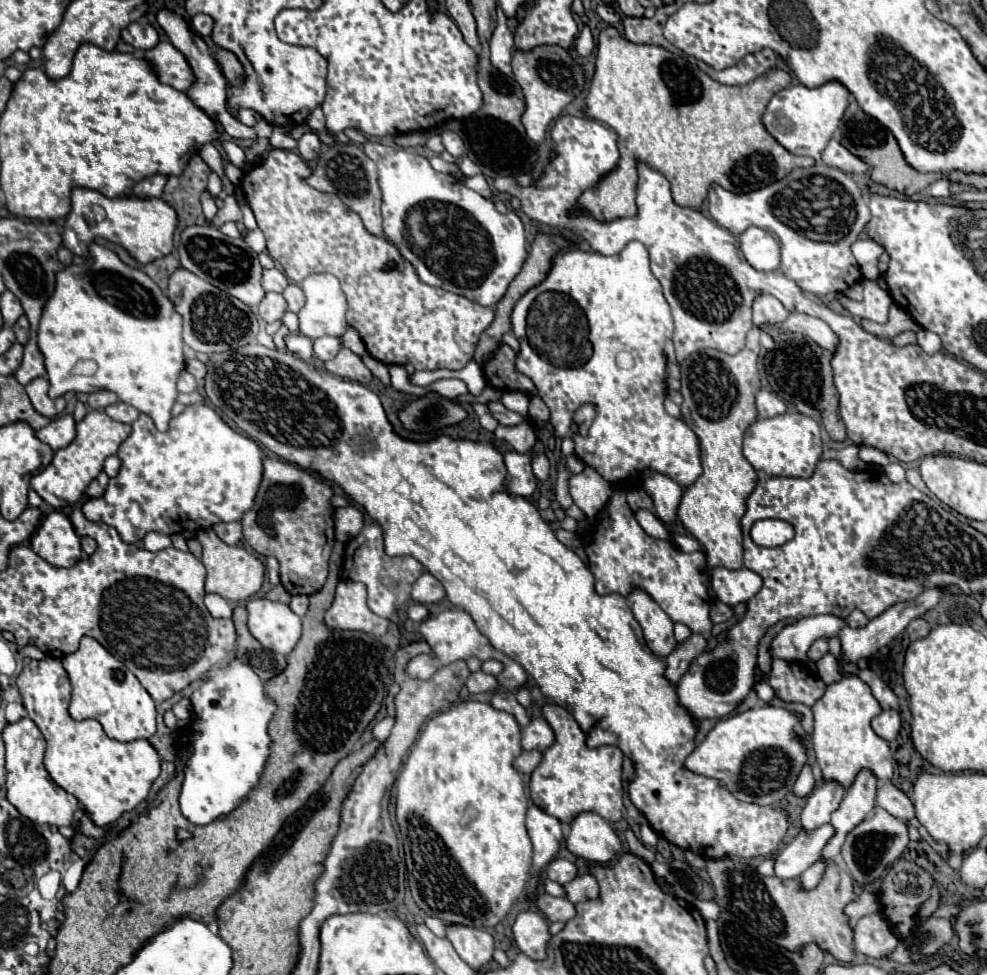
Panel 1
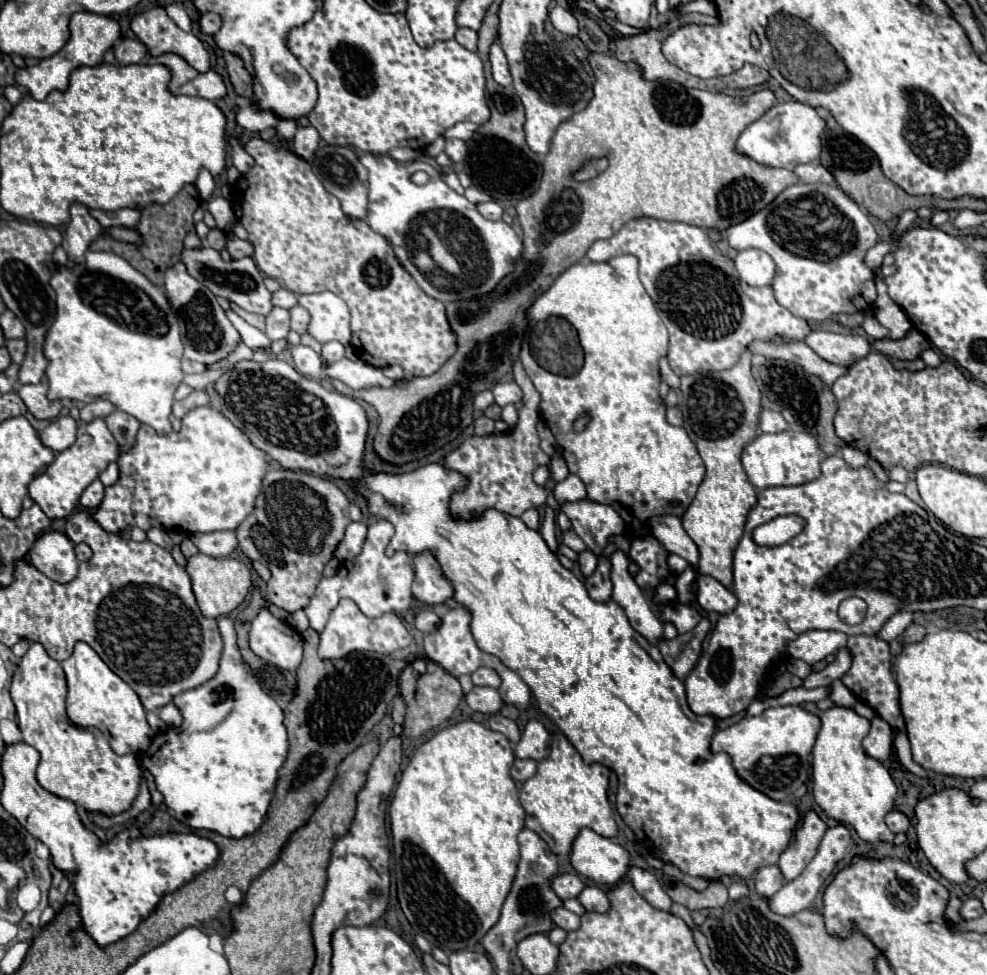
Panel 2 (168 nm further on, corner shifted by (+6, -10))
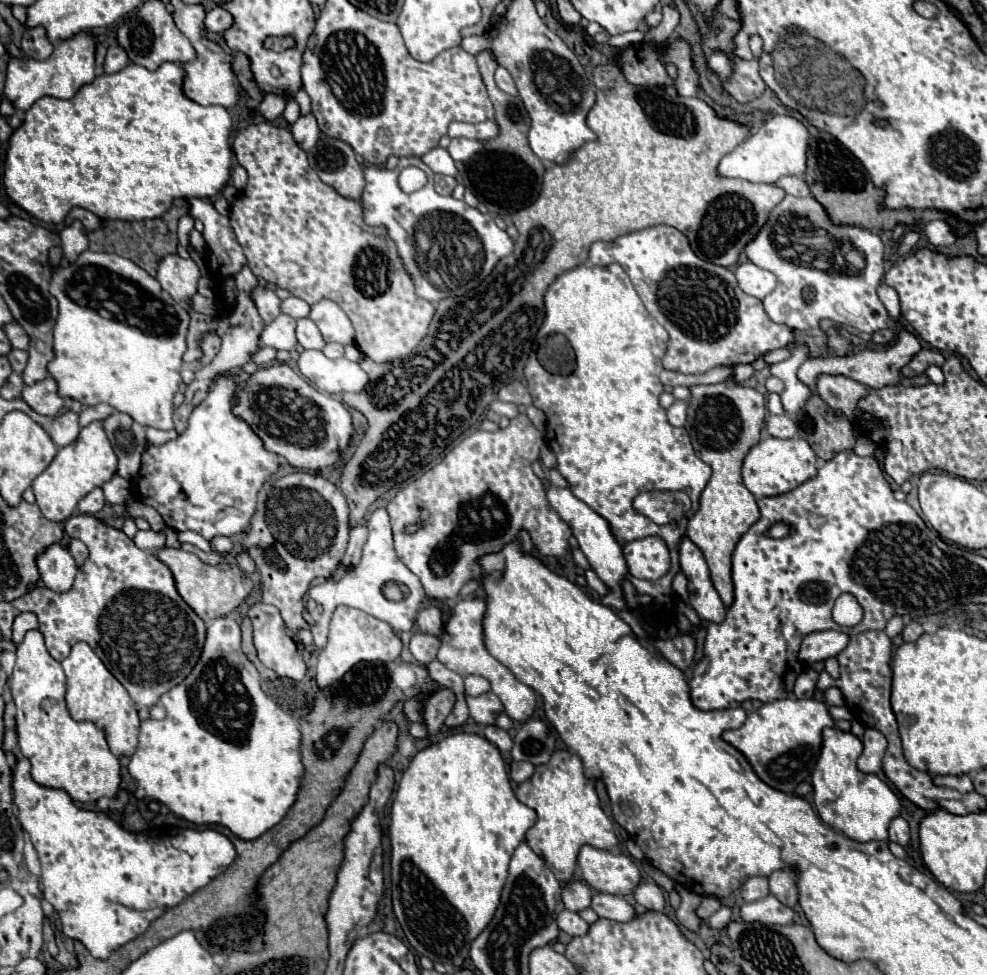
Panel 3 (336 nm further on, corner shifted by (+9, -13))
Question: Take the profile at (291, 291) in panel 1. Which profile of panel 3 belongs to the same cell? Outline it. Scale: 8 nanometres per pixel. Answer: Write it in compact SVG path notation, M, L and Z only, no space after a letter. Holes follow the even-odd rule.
M301 318L297 320L297 340L303 348L313 348L313 350L323 350L325 340L319 332L319 328L315 326L313 320L309 318Z

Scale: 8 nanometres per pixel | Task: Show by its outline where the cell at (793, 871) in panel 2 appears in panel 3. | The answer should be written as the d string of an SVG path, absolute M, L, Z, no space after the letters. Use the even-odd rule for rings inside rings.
M785 868L785 870L777 870L769 876L769 892L783 902L789 908L795 908L797 904L797 886L795 886L795 870Z

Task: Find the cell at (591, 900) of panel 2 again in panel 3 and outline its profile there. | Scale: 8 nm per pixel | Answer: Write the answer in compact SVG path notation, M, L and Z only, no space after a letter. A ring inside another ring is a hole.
M595 894L591 908L607 920L617 920L617 922L629 922L637 914L635 908L623 898L623 896L613 896L613 894Z

